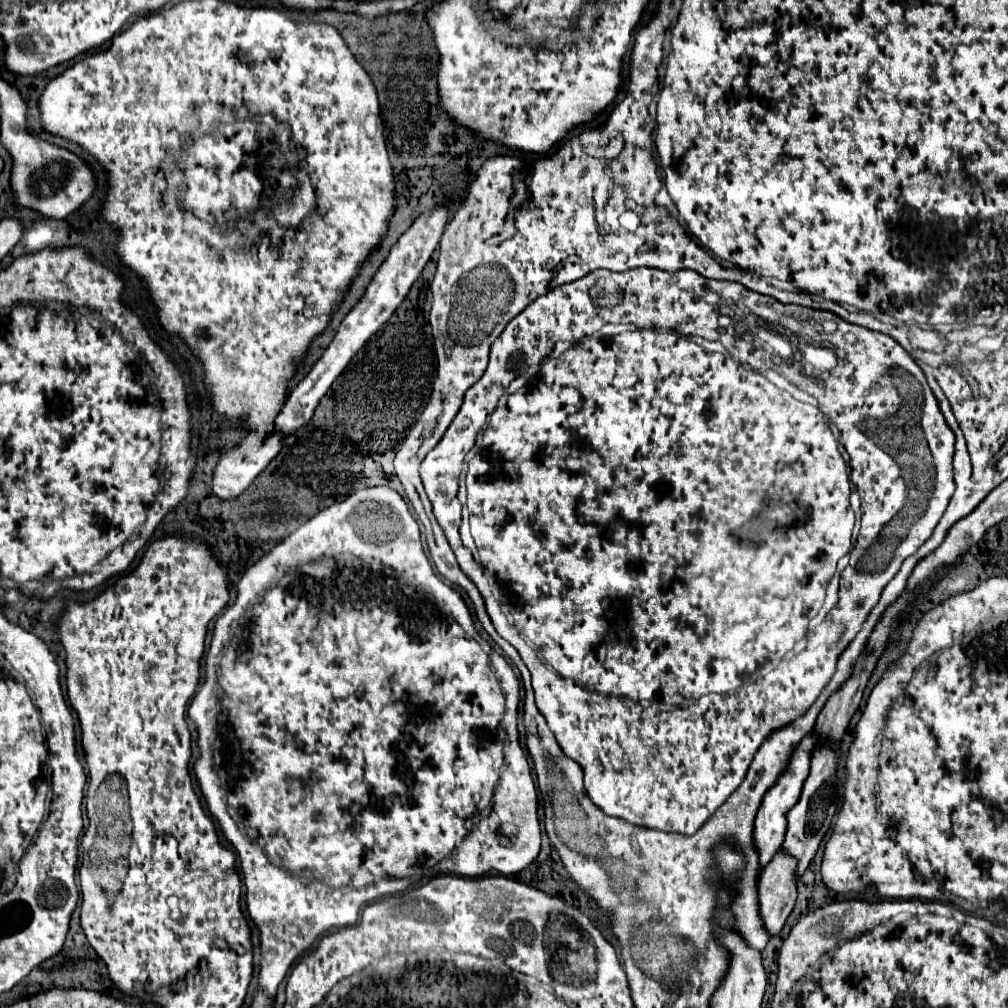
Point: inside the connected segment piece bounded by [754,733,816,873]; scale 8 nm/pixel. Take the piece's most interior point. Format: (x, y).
(769, 828)

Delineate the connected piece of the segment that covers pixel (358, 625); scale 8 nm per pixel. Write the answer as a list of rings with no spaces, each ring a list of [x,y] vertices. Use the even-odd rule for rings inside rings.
[[[368,487],[352,493],[342,503],[334,503],[322,509],[318,515],[314,515],[294,533],[290,533],[282,543],[278,543],[270,553],[266,553],[260,561],[256,561],[238,581],[236,603],[230,605],[214,625],[214,639],[205,658],[208,668],[206,683],[194,695],[188,709],[190,719],[198,727],[200,747],[200,759],[196,759],[194,763],[194,773],[198,777],[212,817],[218,821],[224,837],[240,855],[244,885],[248,889],[248,915],[260,929],[258,987],[264,987],[268,995],[276,995],[276,989],[286,977],[290,965],[296,963],[304,955],[304,951],[310,949],[324,933],[328,933],[330,929],[354,925],[360,907],[382,899],[384,895],[396,895],[398,891],[406,891],[412,883],[420,879],[422,869],[436,867],[440,859],[448,857],[448,871],[462,873],[464,869],[470,869],[464,873],[472,873],[478,877],[490,871],[514,875],[538,857],[538,795],[530,777],[532,770],[528,767],[526,753],[518,743],[516,729],[519,681],[513,667],[498,653],[494,653],[488,643],[476,633],[470,611],[462,597],[452,589],[452,585],[456,584],[448,582],[437,573],[430,559],[425,528],[422,526],[421,530],[418,529],[418,523],[414,521],[406,501],[390,487]],[[502,809],[506,809],[506,825],[512,827],[510,847],[500,843],[498,829],[502,827],[502,823],[494,821],[500,819]],[[456,849],[458,855],[476,855],[476,863],[466,863],[462,857],[454,857]]]

